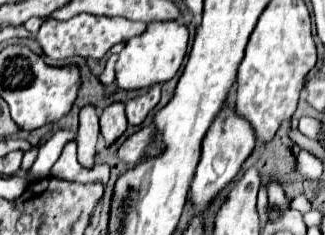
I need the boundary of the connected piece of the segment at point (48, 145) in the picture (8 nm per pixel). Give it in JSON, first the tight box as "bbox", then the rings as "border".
{"bbox":[29,130,75,178],"border":[[[57,130],[51,134],[51,138],[47,142],[41,142],[39,144],[39,154],[37,154],[37,160],[31,168],[31,174],[29,178],[37,178],[37,176],[49,176],[49,170],[51,166],[55,164],[55,160],[59,158],[61,150],[63,150],[63,144],[75,140],[75,132],[73,130]]]}

